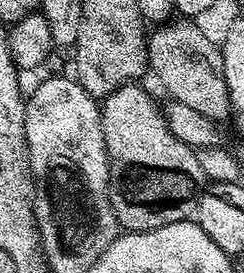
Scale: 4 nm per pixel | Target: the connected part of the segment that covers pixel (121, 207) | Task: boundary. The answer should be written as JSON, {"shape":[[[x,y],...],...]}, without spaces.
{"shape":[[[139,82],[126,83],[100,103],[102,137],[108,150],[108,196],[117,224],[128,233],[149,231],[162,225],[174,225],[183,219],[192,219],[196,214],[200,193],[206,186],[199,154],[174,137],[161,104],[156,104],[151,93],[140,86]]]}

